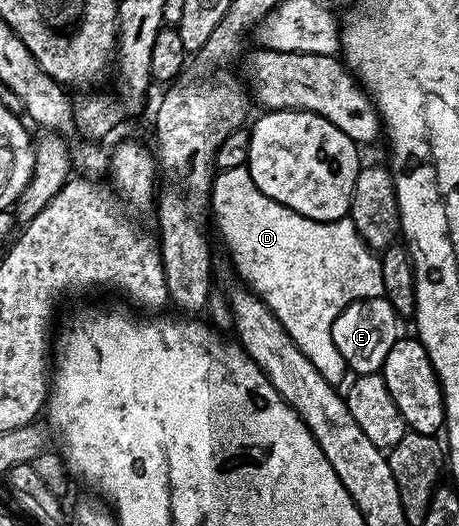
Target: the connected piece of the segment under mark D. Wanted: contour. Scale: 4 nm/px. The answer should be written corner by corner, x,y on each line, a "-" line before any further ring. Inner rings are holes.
246,166
216,173
215,183
211,186
211,212
214,229
215,226
219,229
231,253
231,262
236,272
248,282
244,283
251,293
273,312
297,348
305,352
309,364
313,364
313,368
317,368
317,372
321,372
331,386
342,387
349,371
341,352
337,352
337,344
333,344
333,320
337,320
339,313
351,302
383,297
379,258
363,243
350,217
339,218
336,222
318,222
301,216
285,208
285,204
277,204
277,200
265,196
265,192
253,184
253,176

